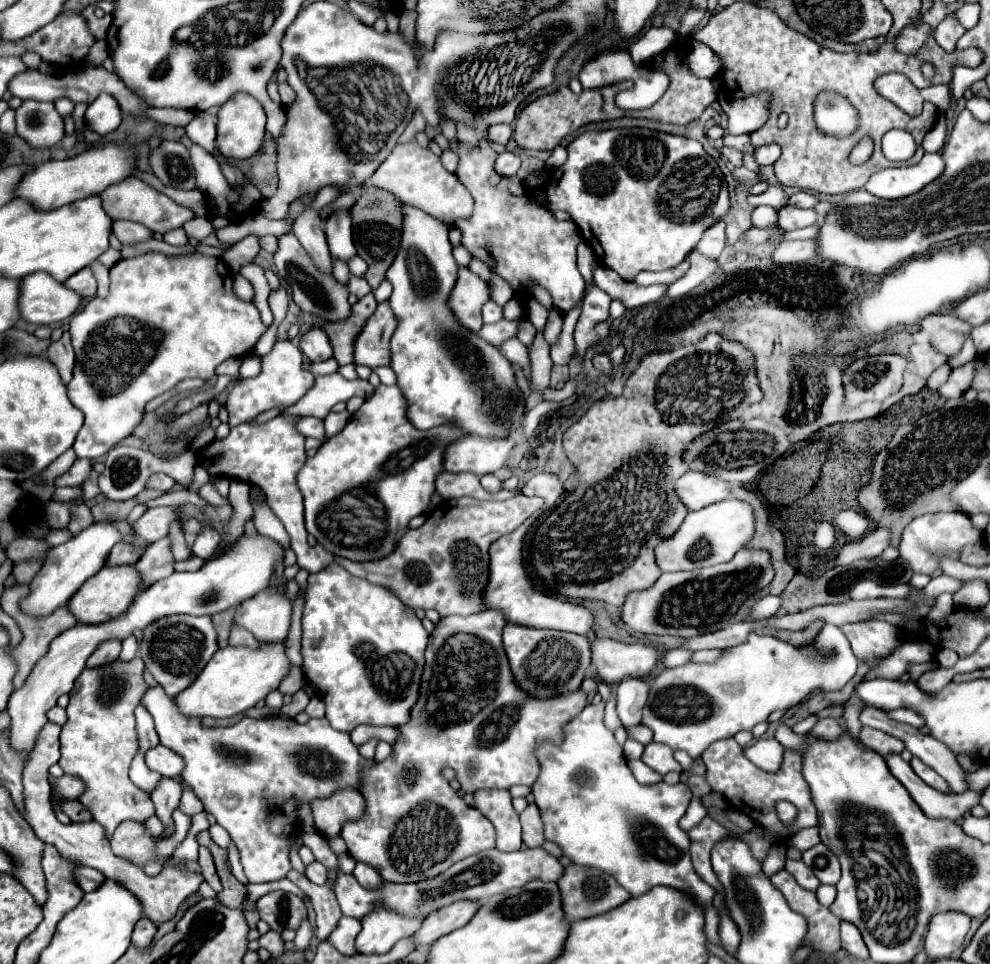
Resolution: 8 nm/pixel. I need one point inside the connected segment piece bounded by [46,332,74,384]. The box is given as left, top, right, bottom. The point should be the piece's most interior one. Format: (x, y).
(61, 354)

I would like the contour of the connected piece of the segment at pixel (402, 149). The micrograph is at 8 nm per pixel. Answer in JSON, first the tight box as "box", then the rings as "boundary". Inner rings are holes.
{"box":[360,142,472,226],"boundary":[[[408,142],[408,144],[398,144],[392,154],[378,166],[378,170],[360,184],[362,186],[374,186],[374,188],[384,188],[386,192],[398,196],[398,200],[404,200],[406,204],[412,204],[430,216],[436,216],[448,226],[454,226],[456,220],[470,218],[472,216],[472,194],[466,190],[466,186],[450,172],[444,170],[440,164],[440,158],[434,156],[430,150],[420,148],[418,142]]]}

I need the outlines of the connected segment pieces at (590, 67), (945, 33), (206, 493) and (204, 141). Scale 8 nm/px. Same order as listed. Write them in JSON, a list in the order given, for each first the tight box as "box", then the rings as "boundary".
[{"box":[580,50,640,90],"boundary":[[[624,50],[604,52],[590,64],[586,64],[580,72],[580,84],[586,90],[596,90],[612,84],[620,84],[624,80],[636,80],[640,68],[632,64],[632,58]]]},{"box":[934,16,964,52],"boundary":[[[946,16],[944,22],[938,24],[938,28],[934,30],[936,42],[946,50],[946,52],[954,52],[956,50],[956,42],[958,38],[964,34],[964,28],[950,16]]]},{"box":[198,476,228,506],"boundary":[[[210,476],[208,482],[198,488],[198,494],[200,494],[204,500],[208,500],[210,504],[214,504],[214,506],[220,506],[220,504],[226,504],[226,502],[228,502],[228,500],[224,500],[224,498],[218,494],[218,490],[216,490],[216,482],[218,482],[218,480],[220,480],[218,476]]]},{"box":[186,112,216,154],"boundary":[[[208,112],[196,114],[196,118],[186,126],[186,134],[194,144],[212,154],[216,148],[216,118]]]}]

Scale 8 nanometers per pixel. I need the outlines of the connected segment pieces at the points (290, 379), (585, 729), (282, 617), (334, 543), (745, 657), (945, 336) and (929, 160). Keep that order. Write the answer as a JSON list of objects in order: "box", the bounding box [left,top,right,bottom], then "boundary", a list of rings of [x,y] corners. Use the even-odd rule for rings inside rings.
[{"box":[225,340,314,427],"boundary":[[[278,340],[272,352],[262,356],[262,372],[256,378],[234,382],[225,404],[229,427],[250,421],[272,408],[288,408],[296,404],[314,386],[314,374],[304,368],[308,369],[309,364],[304,363],[302,366],[300,348],[288,340]],[[240,400],[248,400],[248,402],[240,402]]]},{"box":[532,702,722,948],"boundary":[[[604,702],[586,706],[580,712],[580,716],[576,716],[576,720],[568,722],[566,740],[562,746],[542,744],[540,748],[536,748],[536,756],[540,760],[540,776],[532,786],[532,794],[542,814],[546,840],[558,844],[564,856],[572,858],[574,864],[594,866],[614,876],[616,882],[624,886],[632,896],[640,896],[658,884],[670,886],[684,894],[688,892],[704,908],[704,916],[706,916],[704,934],[708,942],[722,948],[718,938],[720,914],[712,904],[714,888],[704,884],[700,876],[696,874],[696,870],[692,868],[690,854],[688,854],[690,840],[688,840],[688,834],[680,830],[678,826],[678,820],[684,816],[692,798],[692,792],[688,790],[688,786],[682,782],[674,786],[666,782],[660,782],[654,786],[638,784],[626,760],[622,758],[622,748],[618,746],[614,734],[604,726]]]},{"box":[234,588,292,644],"boundary":[[[270,588],[236,608],[234,624],[254,634],[260,644],[282,642],[290,628],[292,604],[284,592]]]},{"box":[298,384,468,560],"boundary":[[[380,384],[374,394],[352,414],[346,428],[334,438],[326,440],[318,452],[306,460],[298,474],[298,484],[304,496],[306,530],[318,540],[318,544],[336,556],[350,560],[376,560],[392,552],[400,536],[408,530],[408,520],[428,508],[434,482],[438,474],[444,472],[446,448],[452,442],[468,436],[462,428],[450,422],[432,430],[416,430],[406,416],[408,404],[404,400],[402,406],[402,398],[404,396],[398,386]]]},{"box":[642,624,858,758],"boundary":[[[824,624],[812,644],[798,648],[774,636],[750,632],[744,644],[722,650],[722,656],[714,662],[688,662],[684,666],[662,670],[656,678],[652,678],[642,724],[654,730],[654,742],[662,742],[672,750],[686,750],[692,758],[698,758],[712,742],[732,738],[740,730],[752,730],[756,724],[768,722],[768,716],[774,710],[788,710],[800,704],[814,690],[840,690],[856,674],[856,666],[858,660],[850,648],[848,638],[834,624]]]},{"box":[922,314,968,356],"boundary":[[[934,314],[922,320],[922,330],[930,332],[930,344],[944,356],[952,356],[962,348],[968,334],[968,324],[952,314]]]},{"box":[864,154,944,200],"boundary":[[[924,154],[924,158],[914,166],[884,168],[870,176],[864,190],[882,200],[900,200],[908,194],[916,194],[926,184],[934,182],[944,172],[942,154]]]}]

